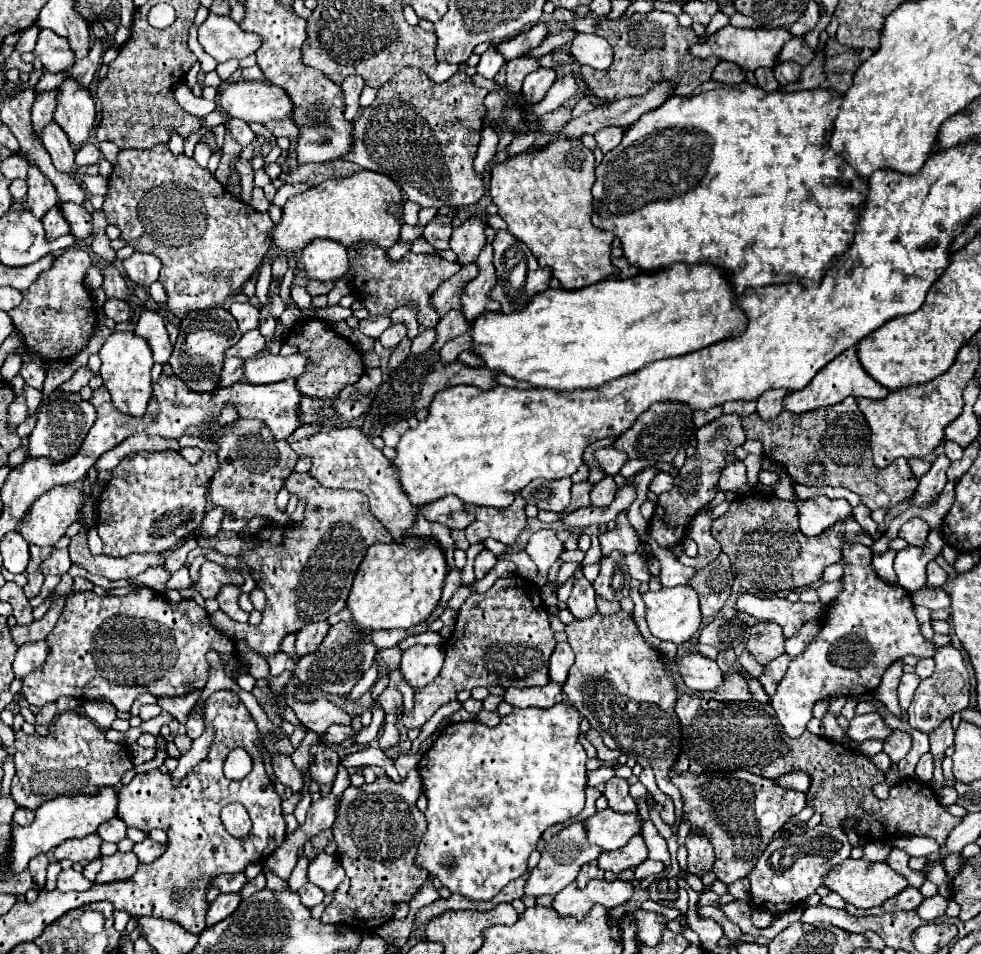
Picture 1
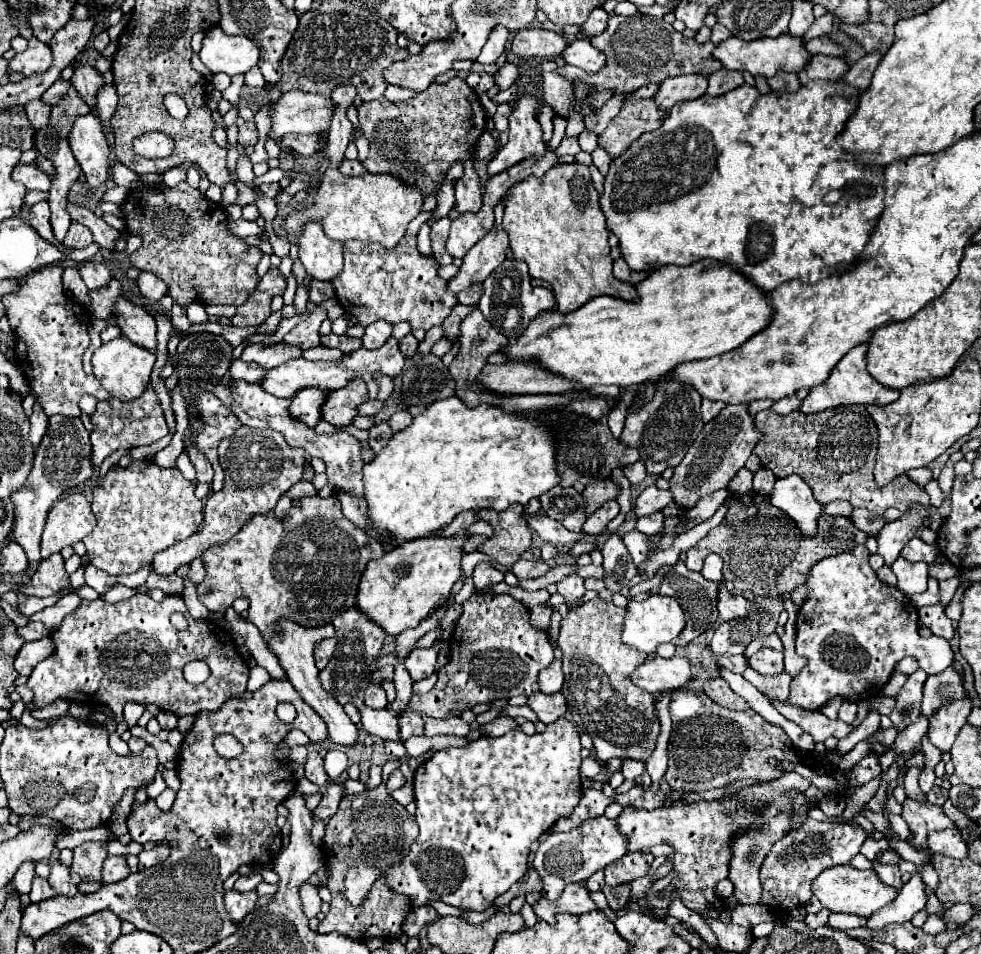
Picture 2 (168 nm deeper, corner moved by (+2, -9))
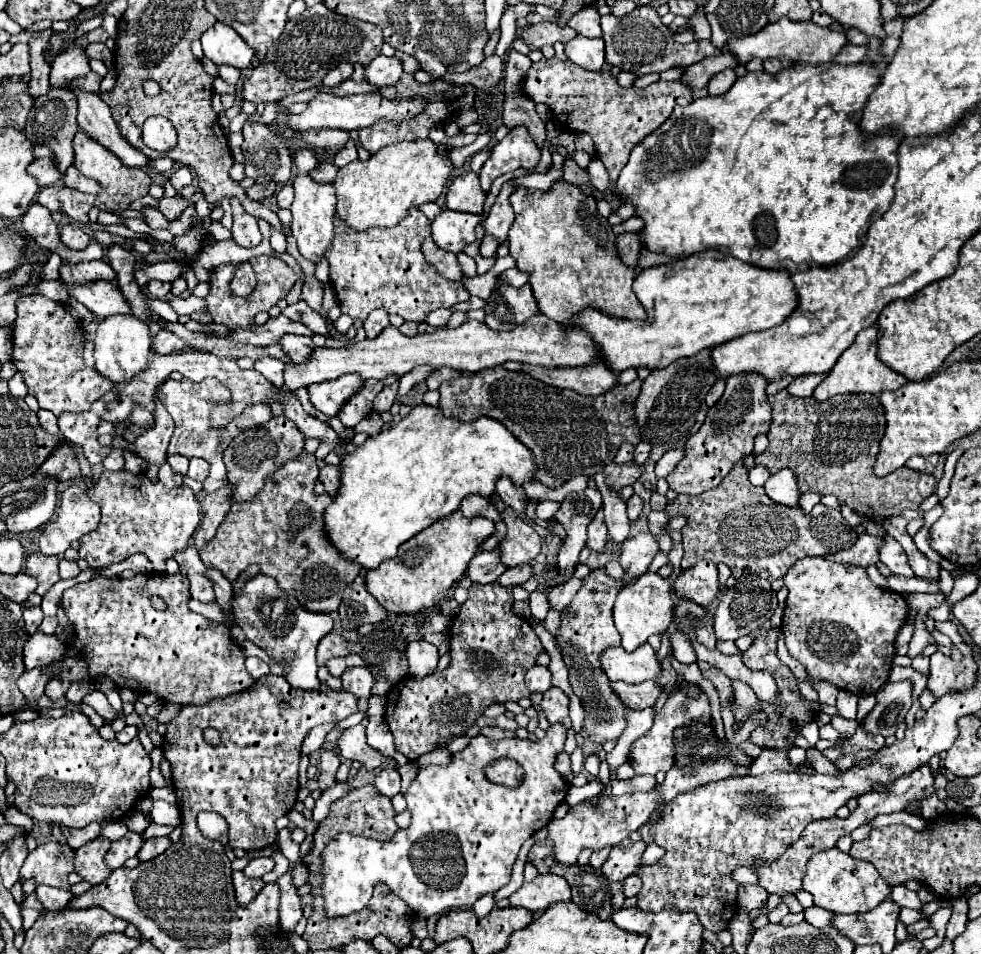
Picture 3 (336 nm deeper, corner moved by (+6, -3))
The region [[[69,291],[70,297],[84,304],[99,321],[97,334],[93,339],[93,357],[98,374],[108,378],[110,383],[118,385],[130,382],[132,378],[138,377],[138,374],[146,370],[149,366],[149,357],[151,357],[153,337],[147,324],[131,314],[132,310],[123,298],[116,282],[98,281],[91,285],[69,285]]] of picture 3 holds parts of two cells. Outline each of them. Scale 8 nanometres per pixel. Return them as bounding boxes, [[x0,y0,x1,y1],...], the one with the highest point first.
[[69,281,132,321],[93,314,153,383]]

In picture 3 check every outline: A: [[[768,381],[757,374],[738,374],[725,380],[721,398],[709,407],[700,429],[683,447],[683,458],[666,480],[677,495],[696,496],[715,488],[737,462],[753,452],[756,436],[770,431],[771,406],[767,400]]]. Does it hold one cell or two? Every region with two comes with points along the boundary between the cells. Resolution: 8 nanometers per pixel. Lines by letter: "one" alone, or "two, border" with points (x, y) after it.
A: one

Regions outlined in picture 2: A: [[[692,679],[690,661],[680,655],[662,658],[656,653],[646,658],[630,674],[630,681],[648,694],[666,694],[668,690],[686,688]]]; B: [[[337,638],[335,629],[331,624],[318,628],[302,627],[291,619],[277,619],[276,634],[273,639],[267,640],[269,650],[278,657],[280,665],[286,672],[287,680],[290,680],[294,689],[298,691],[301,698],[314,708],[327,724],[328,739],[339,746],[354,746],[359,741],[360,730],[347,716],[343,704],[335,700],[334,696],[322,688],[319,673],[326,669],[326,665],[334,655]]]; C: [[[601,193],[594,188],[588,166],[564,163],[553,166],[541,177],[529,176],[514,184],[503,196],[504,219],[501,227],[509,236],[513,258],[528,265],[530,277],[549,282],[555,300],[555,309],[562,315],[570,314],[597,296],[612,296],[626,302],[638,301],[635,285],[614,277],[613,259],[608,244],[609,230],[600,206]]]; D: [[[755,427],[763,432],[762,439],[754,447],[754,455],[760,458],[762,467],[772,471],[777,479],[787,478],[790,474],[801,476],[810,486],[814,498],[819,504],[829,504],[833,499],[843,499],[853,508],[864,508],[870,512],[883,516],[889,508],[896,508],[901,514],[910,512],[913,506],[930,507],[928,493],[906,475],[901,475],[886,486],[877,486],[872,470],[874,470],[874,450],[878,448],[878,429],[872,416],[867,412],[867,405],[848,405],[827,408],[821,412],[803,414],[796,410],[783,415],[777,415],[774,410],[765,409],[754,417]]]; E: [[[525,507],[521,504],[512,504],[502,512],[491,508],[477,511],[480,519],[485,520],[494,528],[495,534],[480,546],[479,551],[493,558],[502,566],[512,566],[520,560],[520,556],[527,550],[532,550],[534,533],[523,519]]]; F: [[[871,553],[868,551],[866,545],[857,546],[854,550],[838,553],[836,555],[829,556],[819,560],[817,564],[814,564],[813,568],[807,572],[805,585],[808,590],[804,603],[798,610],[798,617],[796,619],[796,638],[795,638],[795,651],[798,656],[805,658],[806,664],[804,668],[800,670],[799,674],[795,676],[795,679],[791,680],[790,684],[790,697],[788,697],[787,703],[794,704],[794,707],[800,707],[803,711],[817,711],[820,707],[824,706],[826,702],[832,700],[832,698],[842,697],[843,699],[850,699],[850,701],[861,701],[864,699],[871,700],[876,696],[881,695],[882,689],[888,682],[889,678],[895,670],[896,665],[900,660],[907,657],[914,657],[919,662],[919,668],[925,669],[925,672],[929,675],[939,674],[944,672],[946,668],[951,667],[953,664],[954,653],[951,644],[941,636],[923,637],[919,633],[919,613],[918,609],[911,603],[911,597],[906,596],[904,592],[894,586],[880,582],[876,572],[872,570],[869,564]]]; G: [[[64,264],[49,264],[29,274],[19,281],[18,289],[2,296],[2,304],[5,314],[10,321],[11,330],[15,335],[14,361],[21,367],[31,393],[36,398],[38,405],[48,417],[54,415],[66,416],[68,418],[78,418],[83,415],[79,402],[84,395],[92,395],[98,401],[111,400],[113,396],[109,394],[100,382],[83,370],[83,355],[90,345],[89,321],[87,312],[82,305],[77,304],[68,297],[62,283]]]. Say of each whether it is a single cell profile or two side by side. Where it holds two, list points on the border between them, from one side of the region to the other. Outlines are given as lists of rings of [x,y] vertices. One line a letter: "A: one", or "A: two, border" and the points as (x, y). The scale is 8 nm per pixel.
A: one
B: two, border (334, 637), (326, 637), (314, 649), (314, 662), (321, 670)
C: one
D: one
E: one
F: one
G: one

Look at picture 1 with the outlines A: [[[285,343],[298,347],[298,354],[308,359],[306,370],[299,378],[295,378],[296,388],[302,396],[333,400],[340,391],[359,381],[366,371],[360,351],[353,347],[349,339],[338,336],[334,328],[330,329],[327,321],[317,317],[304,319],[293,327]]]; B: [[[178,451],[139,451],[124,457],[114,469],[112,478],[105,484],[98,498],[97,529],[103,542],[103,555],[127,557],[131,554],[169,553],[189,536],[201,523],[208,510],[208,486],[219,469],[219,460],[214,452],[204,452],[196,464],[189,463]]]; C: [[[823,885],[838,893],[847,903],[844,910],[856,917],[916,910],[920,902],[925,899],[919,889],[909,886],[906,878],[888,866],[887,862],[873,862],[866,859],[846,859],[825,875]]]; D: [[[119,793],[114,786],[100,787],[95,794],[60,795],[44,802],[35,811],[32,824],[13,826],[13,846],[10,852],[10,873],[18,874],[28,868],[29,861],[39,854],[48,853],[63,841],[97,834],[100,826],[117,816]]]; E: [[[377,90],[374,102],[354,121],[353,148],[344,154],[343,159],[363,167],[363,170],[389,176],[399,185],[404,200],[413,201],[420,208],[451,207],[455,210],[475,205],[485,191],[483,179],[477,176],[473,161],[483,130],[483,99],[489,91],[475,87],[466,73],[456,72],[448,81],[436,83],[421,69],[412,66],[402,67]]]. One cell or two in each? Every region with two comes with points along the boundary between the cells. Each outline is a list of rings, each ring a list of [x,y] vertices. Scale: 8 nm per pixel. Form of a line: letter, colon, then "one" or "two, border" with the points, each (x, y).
A: one
B: one
C: two, border (909, 886), (904, 887), (893, 897), (870, 908), (861, 909), (851, 903), (847, 904)
D: one
E: one

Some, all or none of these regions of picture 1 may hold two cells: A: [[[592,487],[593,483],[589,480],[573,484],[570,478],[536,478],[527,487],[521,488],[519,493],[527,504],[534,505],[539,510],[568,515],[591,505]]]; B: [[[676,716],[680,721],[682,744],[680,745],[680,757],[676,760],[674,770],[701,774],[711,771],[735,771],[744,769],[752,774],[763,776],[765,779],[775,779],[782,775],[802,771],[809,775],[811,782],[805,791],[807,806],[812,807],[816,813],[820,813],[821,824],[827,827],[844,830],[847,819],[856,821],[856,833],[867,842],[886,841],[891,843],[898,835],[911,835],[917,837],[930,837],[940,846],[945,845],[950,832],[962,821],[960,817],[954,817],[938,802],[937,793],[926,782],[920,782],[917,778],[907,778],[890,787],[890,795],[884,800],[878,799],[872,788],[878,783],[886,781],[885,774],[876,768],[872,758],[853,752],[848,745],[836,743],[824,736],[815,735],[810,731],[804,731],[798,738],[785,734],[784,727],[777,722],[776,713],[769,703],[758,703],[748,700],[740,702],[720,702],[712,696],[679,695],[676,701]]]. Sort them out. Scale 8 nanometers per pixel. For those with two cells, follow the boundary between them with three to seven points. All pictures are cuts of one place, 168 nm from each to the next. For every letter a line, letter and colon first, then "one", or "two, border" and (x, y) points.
A: two, border (573, 484), (570, 488), (570, 502), (563, 513)
B: one

